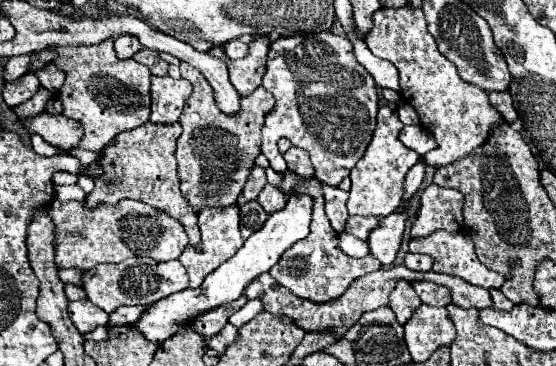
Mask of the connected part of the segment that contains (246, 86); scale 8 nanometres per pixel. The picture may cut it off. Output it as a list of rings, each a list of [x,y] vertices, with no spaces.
[[[258,37],[250,43],[250,53],[244,59],[230,61],[230,83],[238,91],[240,97],[250,95],[256,87],[262,85],[262,77],[266,71],[266,55],[268,55],[268,37]]]

